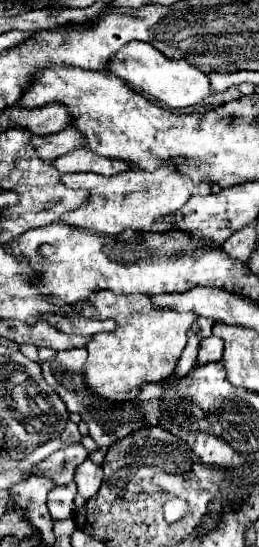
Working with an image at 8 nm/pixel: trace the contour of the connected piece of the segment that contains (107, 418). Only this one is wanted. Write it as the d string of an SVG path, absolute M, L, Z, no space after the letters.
M72 348L66 352L58 352L52 360L42 362L42 376L46 378L46 382L52 386L52 390L64 400L64 404L68 406L70 412L78 412L82 416L82 420L88 424L90 436L94 438L94 442L98 444L98 452L94 452L92 456L104 456L106 448L112 442L118 442L120 438L124 438L126 434L132 434L140 428L144 428L144 418L142 418L142 408L138 400L130 400L130 402L106 402L106 398L100 398L98 394L94 394L82 374L82 368L86 364L86 350L84 348Z

